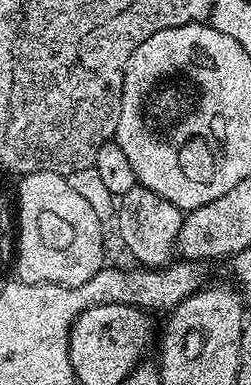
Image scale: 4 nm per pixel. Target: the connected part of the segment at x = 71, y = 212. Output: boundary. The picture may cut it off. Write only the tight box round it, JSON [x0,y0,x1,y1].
[18,171,105,287]

